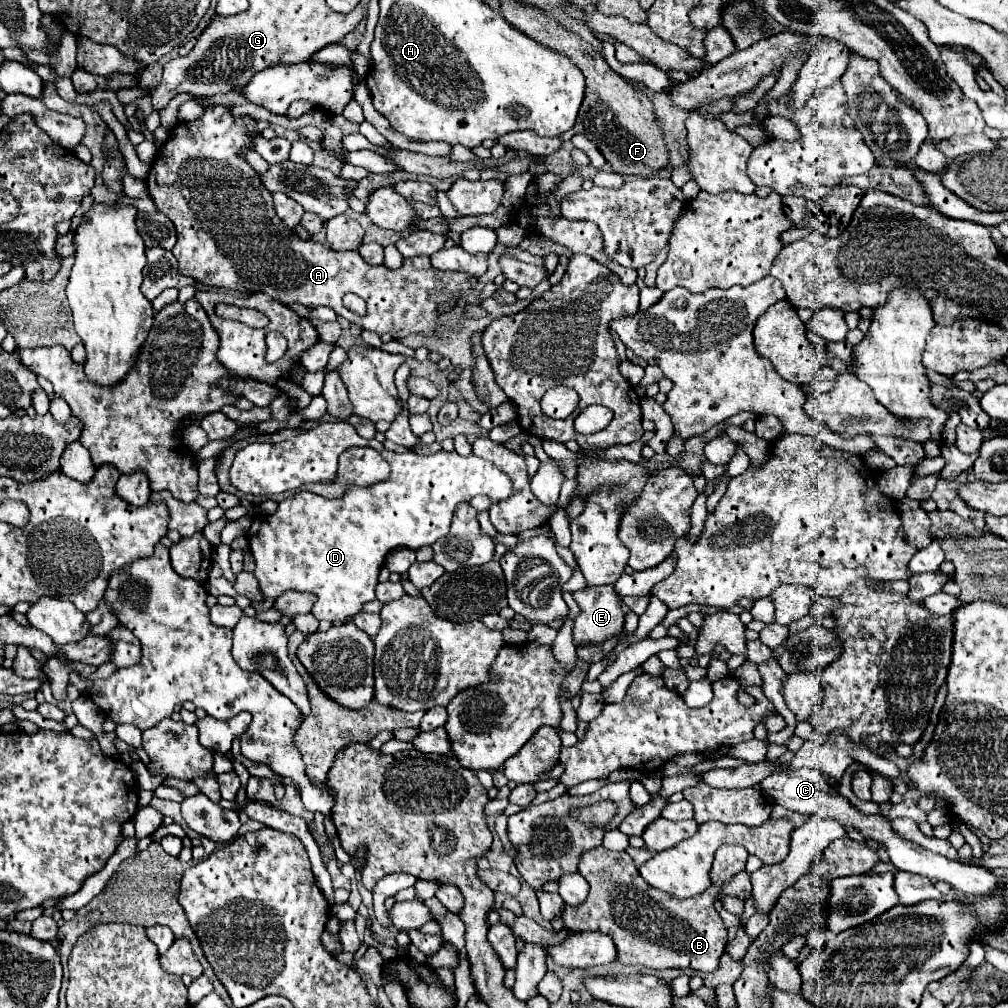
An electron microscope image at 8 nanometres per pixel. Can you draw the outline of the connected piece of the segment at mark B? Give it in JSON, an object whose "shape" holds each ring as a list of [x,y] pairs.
{"shape":[[[598,846],[594,850],[586,850],[582,858],[578,860],[578,872],[588,880],[590,894],[586,902],[580,906],[564,906],[564,928],[570,932],[602,932],[612,936],[616,950],[618,950],[618,962],[624,966],[646,966],[654,970],[666,970],[666,968],[680,968],[680,970],[696,970],[696,972],[714,972],[718,968],[718,960],[726,950],[728,944],[728,930],[720,918],[720,914],[714,908],[714,902],[720,898],[724,886],[744,870],[748,860],[748,852],[744,846],[722,846],[716,856],[710,870],[710,890],[704,890],[702,894],[686,900],[676,900],[670,894],[658,892],[650,888],[638,874],[632,858],[626,852],[612,852],[604,846]]]}

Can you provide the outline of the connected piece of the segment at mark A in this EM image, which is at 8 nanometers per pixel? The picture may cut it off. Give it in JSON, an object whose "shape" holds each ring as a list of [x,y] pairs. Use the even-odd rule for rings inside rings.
{"shape":[[[212,106],[198,120],[180,122],[156,154],[146,184],[158,210],[164,212],[176,226],[178,242],[172,248],[172,254],[178,260],[180,272],[202,282],[204,286],[228,288],[236,292],[246,290],[250,294],[262,292],[284,306],[328,306],[340,318],[358,324],[362,330],[376,334],[388,332],[394,340],[402,340],[408,334],[424,334],[428,338],[436,336],[438,320],[442,316],[438,306],[444,302],[458,304],[478,284],[478,278],[460,272],[440,272],[432,268],[428,256],[406,258],[398,270],[370,266],[358,252],[336,252],[320,242],[302,240],[278,218],[278,214],[274,214],[272,194],[262,186],[256,170],[240,156],[240,150],[252,144],[246,130],[256,130],[256,122],[252,118],[234,118],[224,106]],[[346,292],[354,292],[366,300],[368,314],[364,318],[358,318],[344,308],[342,296]]]}

